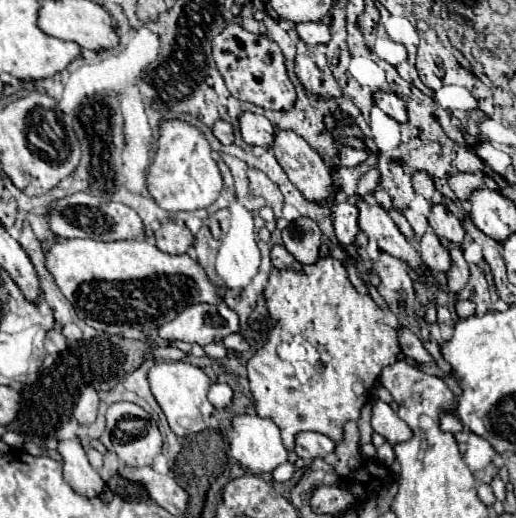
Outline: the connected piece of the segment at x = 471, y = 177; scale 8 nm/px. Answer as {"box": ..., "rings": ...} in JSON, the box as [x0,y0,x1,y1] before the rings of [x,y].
{"box":[448,172,484,202],"rings":[[[472,172],[452,174],[452,176],[448,178],[448,186],[454,190],[454,194],[456,194],[462,202],[466,202],[468,196],[470,196],[476,188],[484,188],[484,174],[480,174],[480,172],[476,172],[476,174],[472,174]]]}

